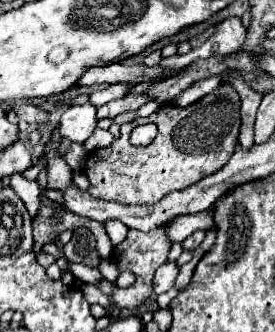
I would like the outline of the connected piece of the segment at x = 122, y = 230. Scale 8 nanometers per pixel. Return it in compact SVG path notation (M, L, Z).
M107 222L103 226L105 226L105 230L107 230L113 246L121 244L127 238L127 226L123 226L123 222Z

